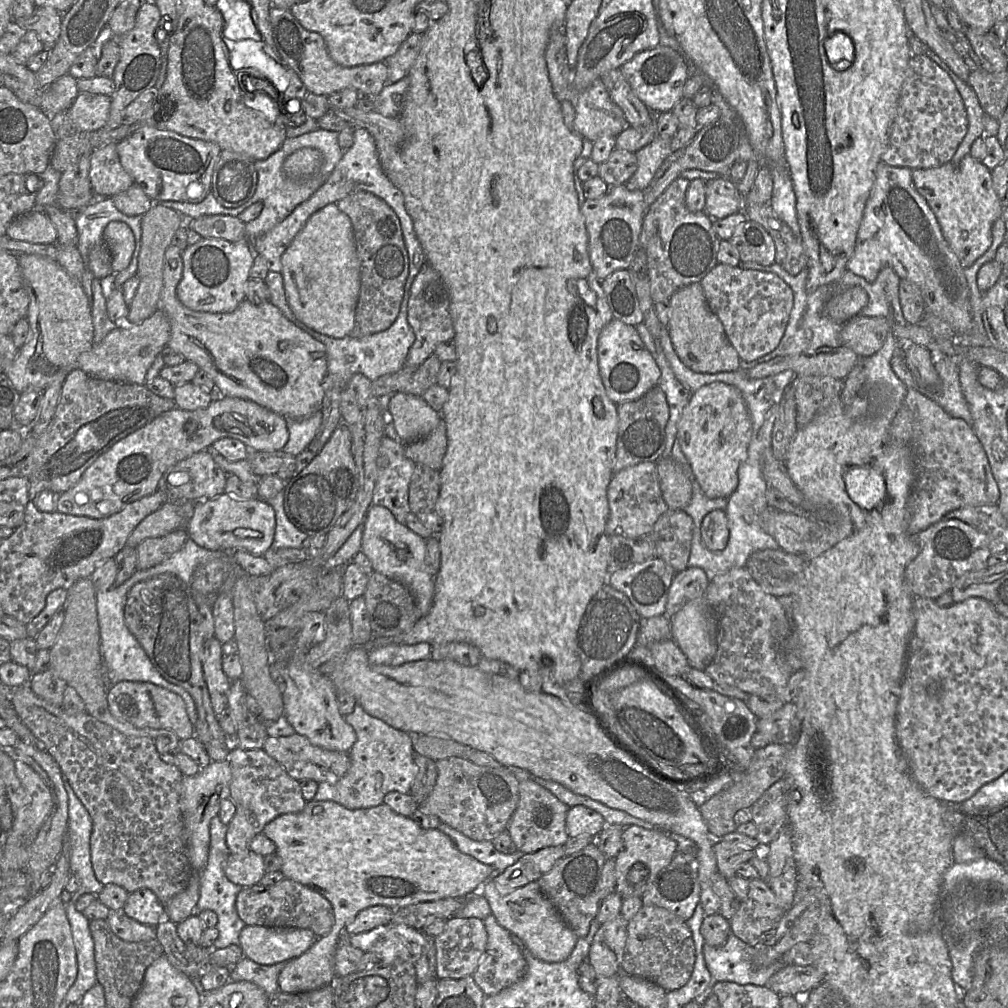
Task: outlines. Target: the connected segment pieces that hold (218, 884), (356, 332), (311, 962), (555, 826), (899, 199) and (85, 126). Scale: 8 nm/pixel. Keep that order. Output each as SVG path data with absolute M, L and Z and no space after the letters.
M219 815L214 816L210 821L210 845L207 864L203 870L198 872L199 877L199 900L193 910L193 915L197 915L203 910L213 911L218 922L216 928L219 936L214 942L214 949L224 949L231 945L239 945L239 936L242 929L246 926L244 921L238 916L235 901L238 893L243 889L240 885L236 885L228 880L225 870L230 851L226 845L227 826L221 822Z
M369 192L353 193L336 204L351 220L360 260L360 291L355 326L348 336L363 337L382 332L388 329L398 316L409 274L409 257L400 220L384 200Z
M308 801L300 813L287 813L274 818L263 828L262 834L276 846L280 857L280 872L285 878L299 882L323 895L332 905L334 923L330 932L317 937L309 950L287 961L278 976L278 986L283 993L313 991L330 984L341 930L363 909L384 905L395 910L418 902L449 897L461 897L478 892L481 886L497 875L492 866L483 864L458 850L452 839L439 829L423 829L411 817L400 815L388 805L348 809L335 801Z
M533 780L519 782L518 788L518 804L506 829L517 850L530 854L543 848L565 845L569 839L565 827L568 806Z
M881 161L877 166L876 179L866 202L856 246L847 269L866 281L873 282L884 267L892 268L900 280L908 280L919 288L925 304L925 314L945 320L959 339L968 333L972 314L963 266L945 239L931 208L916 190L912 169L890 166Z
M82 92L70 106L68 114L80 131L96 131L107 124L110 105L111 98L107 95Z

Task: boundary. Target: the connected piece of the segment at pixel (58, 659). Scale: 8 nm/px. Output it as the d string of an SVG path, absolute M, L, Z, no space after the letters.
M82 578L67 589L64 604L64 620L55 643L50 649L48 667L67 686L75 689L85 705L85 712L127 736L147 736L152 739L165 736L175 750L176 766L184 776L195 776L200 767L179 749L180 739L170 730L136 728L117 720L109 711L106 685L102 681L102 657L100 654L100 631L97 619L96 590L91 578Z

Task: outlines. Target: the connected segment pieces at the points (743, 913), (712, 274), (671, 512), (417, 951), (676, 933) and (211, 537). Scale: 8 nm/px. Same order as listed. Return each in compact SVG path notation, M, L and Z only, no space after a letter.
M754 878L749 880L747 898L739 901L738 910L730 920L730 930L747 945L758 946L765 934L775 934L785 912L769 884Z
M717 263L700 283L709 308L722 322L742 361L756 360L779 345L793 307L793 292L781 278L773 273Z
M669 509L655 523L650 537L656 557L661 558L676 572L685 570L689 564L693 520L685 510Z
M405 924L380 925L370 931L353 934L349 938L352 946L363 952L374 952L380 962L406 961L412 964L419 959L426 934Z
M642 906L628 921L622 974L649 980L665 991L682 987L690 978L696 959L692 932L686 921L658 906Z
M222 493L218 497L196 502L185 530L189 539L208 550L242 549L253 555L264 556L272 546L275 526L275 511L267 501L258 498L237 499Z

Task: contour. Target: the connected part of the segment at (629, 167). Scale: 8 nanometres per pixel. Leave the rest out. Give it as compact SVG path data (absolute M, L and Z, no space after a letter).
M615 149L599 164L598 175L609 186L625 184L637 170L636 154Z

